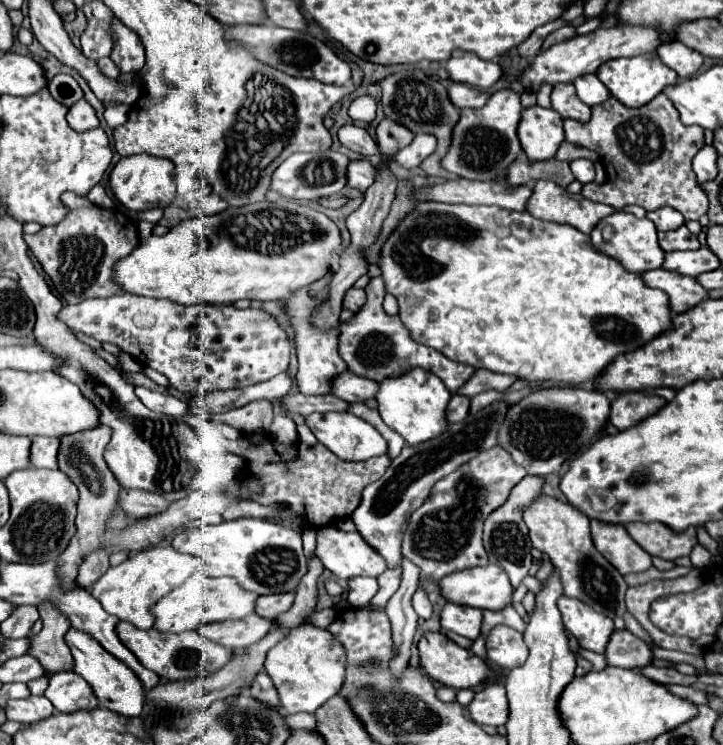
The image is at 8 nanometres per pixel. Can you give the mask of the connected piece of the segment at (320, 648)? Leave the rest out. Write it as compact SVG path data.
M307 623L297 629L291 629L285 639L281 639L273 649L269 649L265 659L265 671L279 693L279 701L285 713L315 713L315 709L335 697L343 685L345 649L337 645L337 639L331 633Z

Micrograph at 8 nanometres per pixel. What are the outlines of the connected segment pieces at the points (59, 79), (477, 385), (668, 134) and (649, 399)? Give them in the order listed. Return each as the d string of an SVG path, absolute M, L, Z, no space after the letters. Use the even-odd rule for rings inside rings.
M55 75L51 81L49 81L49 93L53 95L53 99L57 99L61 105L65 107L71 107L75 105L81 97L83 97L83 91L81 87L77 85L77 81L71 77L71 75Z
M481 369L481 371L475 371L471 375L471 379L459 387L459 395L465 395L465 397L475 397L477 393L483 393L483 391L489 391L489 389L495 389L495 391L507 391L507 387L515 381L517 377L509 377L509 375L499 375L499 373L489 373L487 369Z
M661 93L653 101L637 109L625 107L615 97L611 97L609 101L605 101L605 105L593 107L589 123L563 119L563 127L565 141L599 153L607 171L609 181L583 185L581 195L585 199L605 203L617 211L621 211L627 205L641 205L645 211L673 207L685 219L699 219L707 213L707 195L699 187L691 169L691 159L705 145L703 129L697 125L683 125L677 109L667 99L667 95ZM629 159L631 177L625 169Z
M623 393L611 401L611 415L609 421L619 429L629 429L635 423L643 421L645 417L657 413L667 401L659 395L647 393Z

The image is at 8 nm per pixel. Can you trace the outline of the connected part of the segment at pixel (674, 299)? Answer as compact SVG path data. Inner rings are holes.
M653 269L647 273L641 273L641 279L647 287L661 289L669 297L669 309L673 313L683 313L703 299L707 299L707 291L697 285L695 279L667 271L667 269Z

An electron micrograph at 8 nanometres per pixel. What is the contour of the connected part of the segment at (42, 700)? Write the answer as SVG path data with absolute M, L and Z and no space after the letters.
M27 697L27 699L11 699L5 705L5 715L9 721L19 721L19 723L35 723L41 721L43 717L51 717L53 713L51 701L47 697Z

